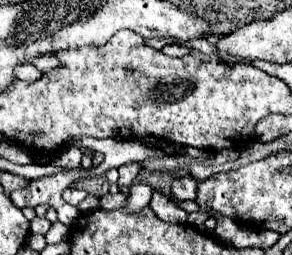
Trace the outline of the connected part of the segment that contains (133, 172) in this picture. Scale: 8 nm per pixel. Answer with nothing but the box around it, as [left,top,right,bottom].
[118,161,142,195]

